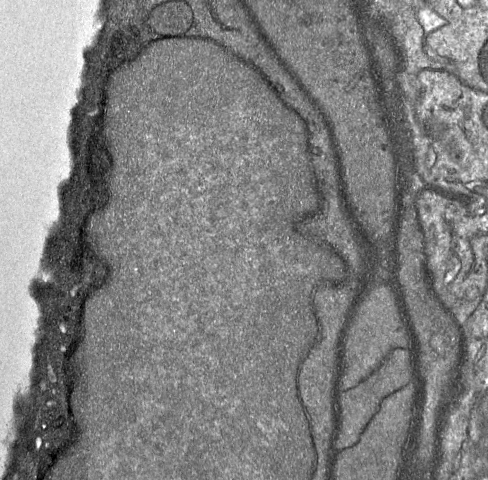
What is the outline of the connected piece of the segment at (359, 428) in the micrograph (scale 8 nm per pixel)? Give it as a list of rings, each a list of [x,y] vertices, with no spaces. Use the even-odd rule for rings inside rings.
[[[398,348],[392,351],[370,376],[357,386],[340,392],[337,397],[337,429],[333,450],[340,452],[355,445],[370,420],[378,412],[381,402],[389,395],[406,387],[414,378],[411,351]]]

